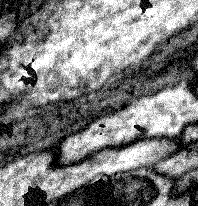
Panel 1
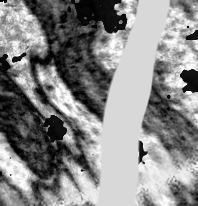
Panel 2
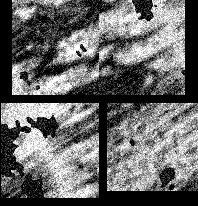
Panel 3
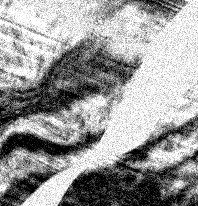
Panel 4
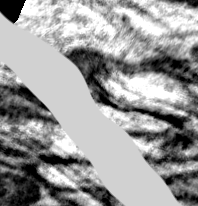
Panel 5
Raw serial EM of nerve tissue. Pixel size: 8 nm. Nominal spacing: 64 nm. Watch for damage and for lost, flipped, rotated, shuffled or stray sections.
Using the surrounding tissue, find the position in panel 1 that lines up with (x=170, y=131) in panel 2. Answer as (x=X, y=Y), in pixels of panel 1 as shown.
(x=124, y=92)

